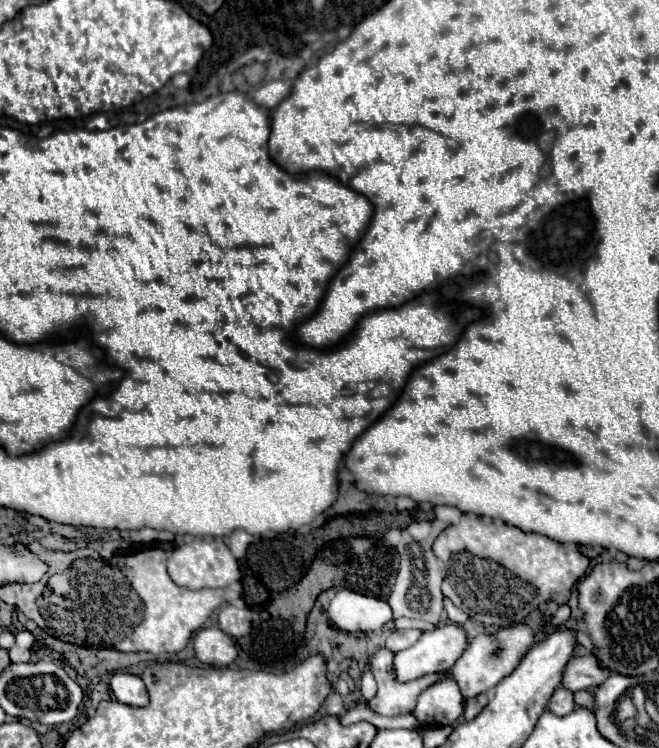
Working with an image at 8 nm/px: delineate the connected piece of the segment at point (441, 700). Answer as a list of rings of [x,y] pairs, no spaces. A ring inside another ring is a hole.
[[[441,678],[429,688],[425,688],[413,708],[421,728],[435,728],[453,724],[463,712],[463,694],[453,678]]]

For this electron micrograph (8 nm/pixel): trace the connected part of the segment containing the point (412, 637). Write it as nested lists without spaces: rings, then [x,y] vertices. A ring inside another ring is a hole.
[[[395,630],[395,632],[391,632],[389,638],[385,640],[385,648],[391,650],[391,652],[405,650],[405,648],[413,646],[419,636],[421,636],[421,630]]]

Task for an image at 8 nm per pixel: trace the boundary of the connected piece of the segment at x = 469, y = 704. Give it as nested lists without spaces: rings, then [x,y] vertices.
[[[487,694],[473,696],[465,702],[465,720],[473,720],[487,706]]]

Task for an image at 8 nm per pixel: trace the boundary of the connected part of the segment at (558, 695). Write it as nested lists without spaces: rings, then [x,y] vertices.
[[[557,688],[547,704],[547,710],[553,712],[555,716],[567,716],[575,710],[575,704],[573,704],[573,692],[565,690],[565,688]]]

